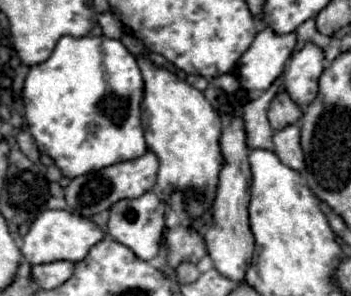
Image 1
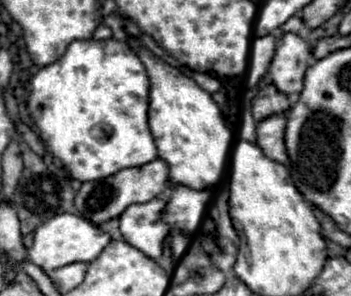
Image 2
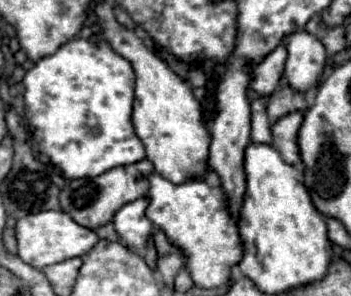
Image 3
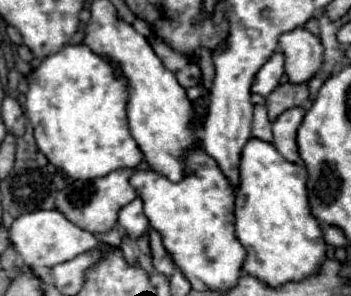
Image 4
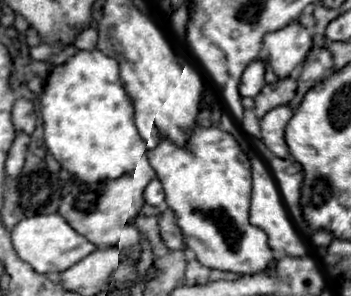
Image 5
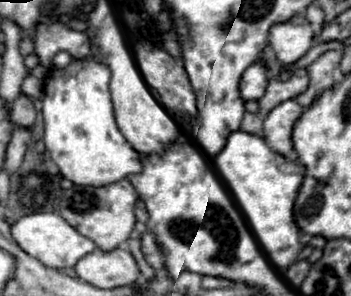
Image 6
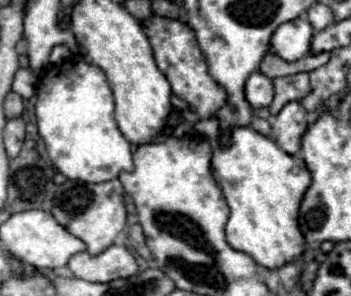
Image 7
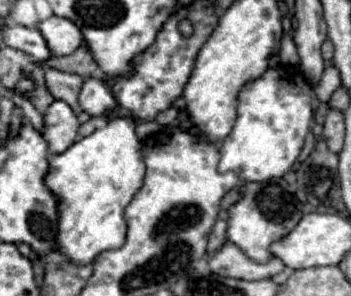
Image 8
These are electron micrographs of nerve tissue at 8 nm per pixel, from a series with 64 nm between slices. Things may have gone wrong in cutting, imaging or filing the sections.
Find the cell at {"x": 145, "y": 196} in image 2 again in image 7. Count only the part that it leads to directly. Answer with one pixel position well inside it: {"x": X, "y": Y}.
{"x": 96, "y": 213}

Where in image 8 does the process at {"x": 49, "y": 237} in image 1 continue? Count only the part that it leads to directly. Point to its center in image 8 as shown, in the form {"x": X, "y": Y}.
{"x": 321, "y": 239}

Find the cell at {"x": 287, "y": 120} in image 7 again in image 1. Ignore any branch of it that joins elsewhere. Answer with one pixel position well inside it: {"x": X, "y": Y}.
{"x": 286, "y": 142}

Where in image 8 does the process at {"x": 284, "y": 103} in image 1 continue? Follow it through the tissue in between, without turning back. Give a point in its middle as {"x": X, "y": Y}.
{"x": 64, "y": 87}

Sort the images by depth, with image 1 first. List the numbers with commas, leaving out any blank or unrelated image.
1, 2, 3, 4, 5, 6, 7, 8

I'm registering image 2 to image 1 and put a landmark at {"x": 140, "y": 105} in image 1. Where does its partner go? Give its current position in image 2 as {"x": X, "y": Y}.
{"x": 152, "y": 108}

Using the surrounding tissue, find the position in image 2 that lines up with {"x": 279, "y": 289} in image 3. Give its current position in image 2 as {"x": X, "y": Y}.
{"x": 270, "y": 286}

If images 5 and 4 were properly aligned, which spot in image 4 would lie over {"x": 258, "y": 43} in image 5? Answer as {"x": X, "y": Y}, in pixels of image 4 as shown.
{"x": 271, "y": 43}

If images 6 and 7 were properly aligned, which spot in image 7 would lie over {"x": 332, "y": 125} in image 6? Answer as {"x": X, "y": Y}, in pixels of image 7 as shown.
{"x": 338, "y": 129}

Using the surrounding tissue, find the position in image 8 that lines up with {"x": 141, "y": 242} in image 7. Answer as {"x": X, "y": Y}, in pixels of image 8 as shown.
{"x": 209, "y": 242}

